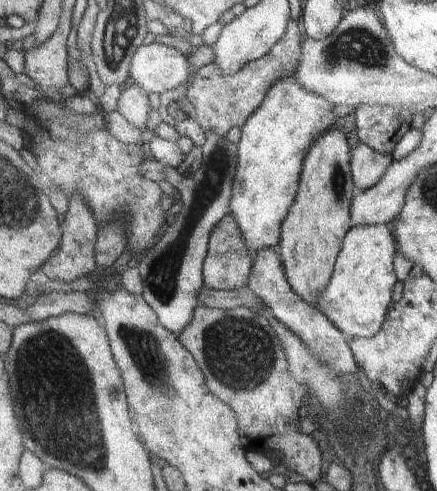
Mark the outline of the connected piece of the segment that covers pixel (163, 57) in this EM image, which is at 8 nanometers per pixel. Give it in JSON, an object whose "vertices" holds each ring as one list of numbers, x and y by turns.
{"vertices":[[149,43,138,48,132,58,131,76,134,83,142,86,144,92,176,90,182,84,191,82,188,55,178,49,160,43]]}

